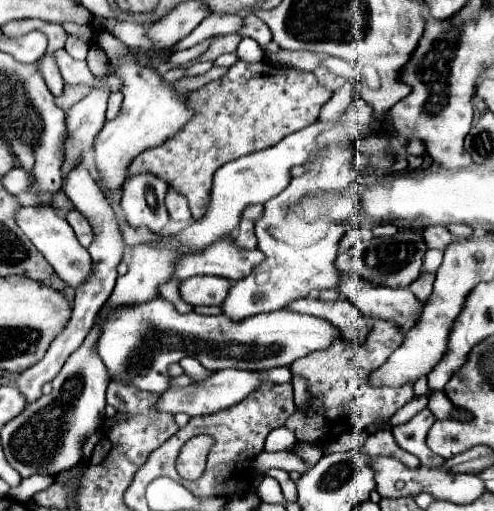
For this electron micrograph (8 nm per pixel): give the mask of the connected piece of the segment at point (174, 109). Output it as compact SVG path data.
M103 31L97 37L99 47L107 53L111 73L121 79L121 93L123 93L123 105L119 115L113 121L107 121L101 133L95 139L95 169L103 177L103 187L117 189L125 181L127 163L141 151L149 147L161 145L165 139L171 139L177 135L195 115L193 107L189 107L189 95L183 95L175 89L173 83L167 83L157 71L153 71L147 65L141 65L129 51L127 45L123 45L117 37Z

